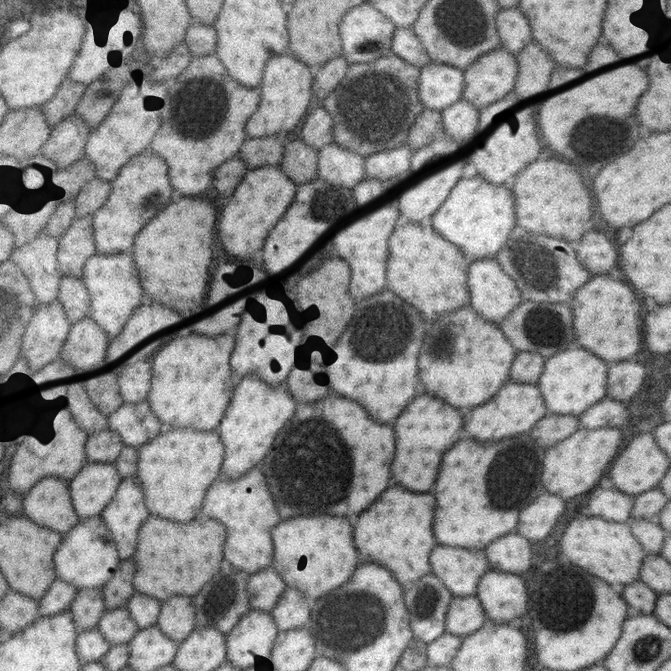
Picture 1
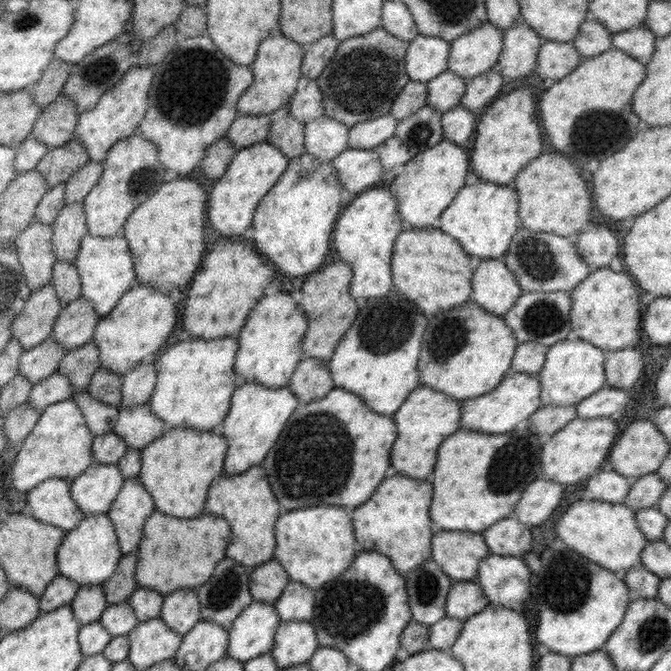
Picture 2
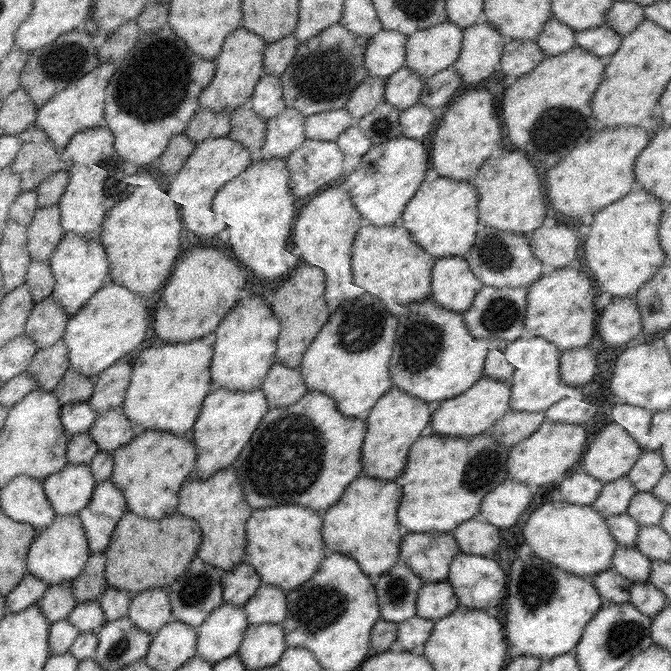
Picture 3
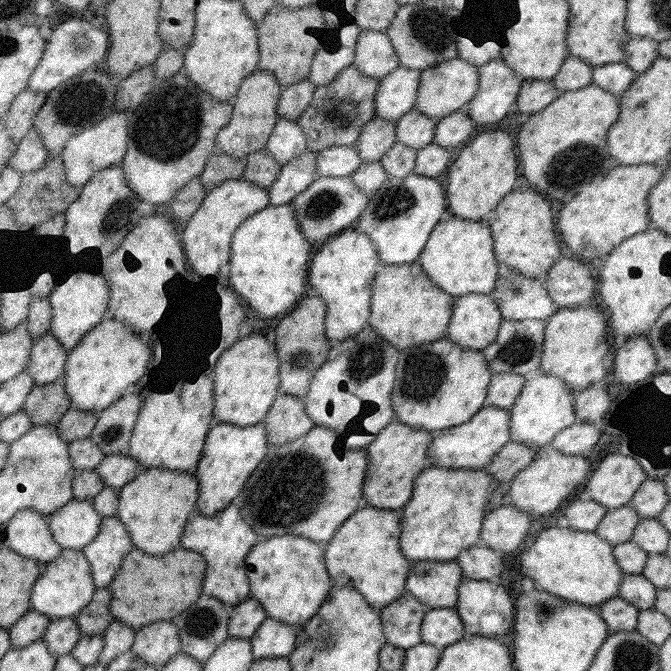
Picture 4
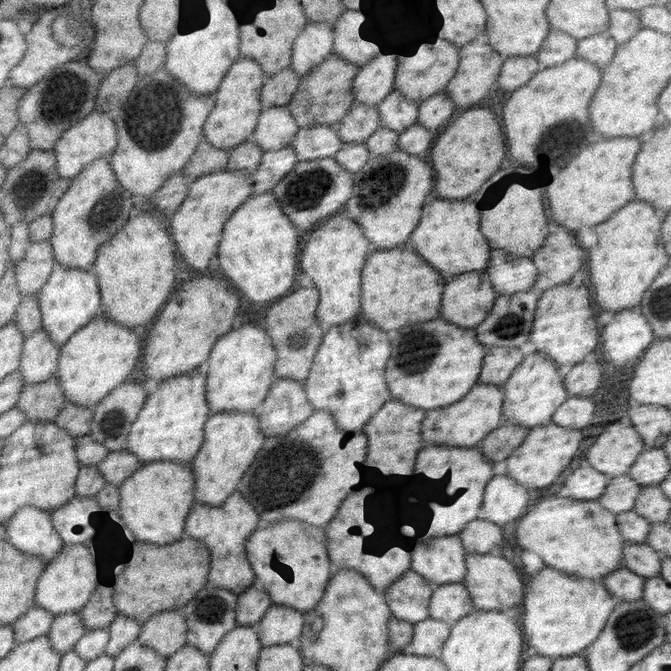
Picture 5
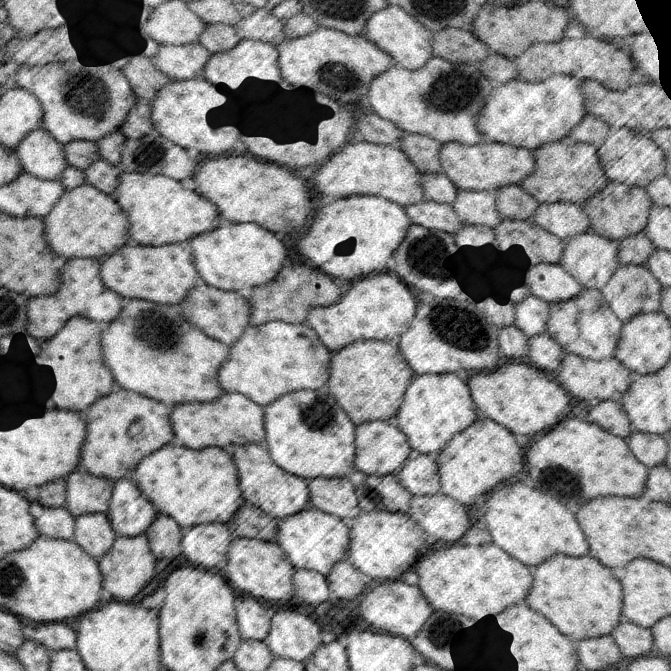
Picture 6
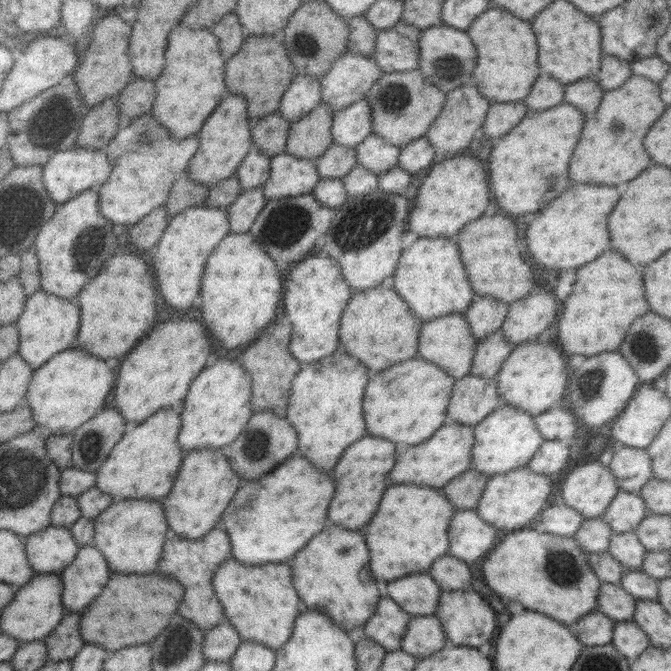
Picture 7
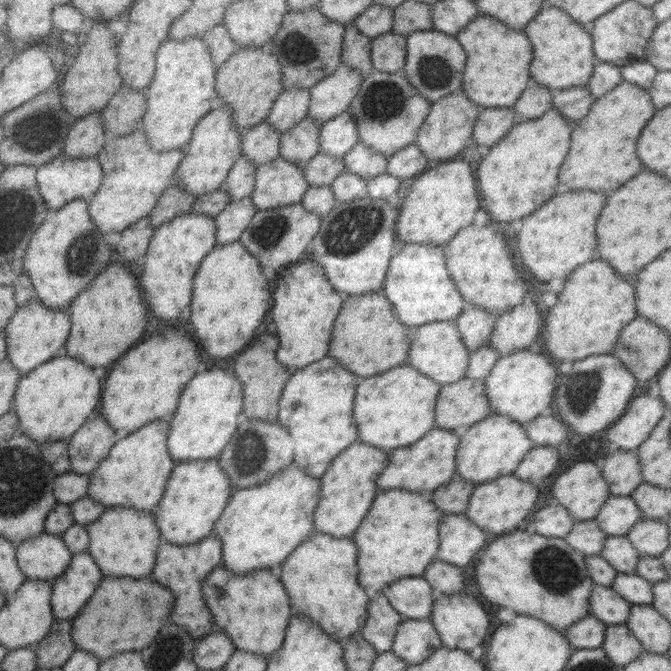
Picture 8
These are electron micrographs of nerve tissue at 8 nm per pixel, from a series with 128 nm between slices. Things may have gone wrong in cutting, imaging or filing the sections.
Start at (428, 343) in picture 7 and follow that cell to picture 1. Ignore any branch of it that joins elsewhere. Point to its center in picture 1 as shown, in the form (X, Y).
(491, 294)

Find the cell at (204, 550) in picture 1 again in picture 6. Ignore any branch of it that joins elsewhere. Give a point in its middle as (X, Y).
(3, 243)

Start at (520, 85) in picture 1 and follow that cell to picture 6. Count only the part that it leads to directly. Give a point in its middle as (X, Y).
(606, 379)

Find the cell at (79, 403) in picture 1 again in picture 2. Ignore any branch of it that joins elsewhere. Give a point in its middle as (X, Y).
(98, 417)

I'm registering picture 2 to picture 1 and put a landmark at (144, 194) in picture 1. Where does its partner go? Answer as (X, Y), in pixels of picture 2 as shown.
(144, 168)

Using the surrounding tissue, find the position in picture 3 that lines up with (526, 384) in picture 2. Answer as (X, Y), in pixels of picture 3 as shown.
(508, 382)

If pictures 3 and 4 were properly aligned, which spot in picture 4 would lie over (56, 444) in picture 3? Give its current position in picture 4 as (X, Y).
(69, 472)

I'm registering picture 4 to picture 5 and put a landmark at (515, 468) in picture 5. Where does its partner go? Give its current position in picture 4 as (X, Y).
(506, 498)

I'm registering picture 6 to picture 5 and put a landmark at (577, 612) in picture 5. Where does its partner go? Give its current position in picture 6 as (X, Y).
(132, 661)

